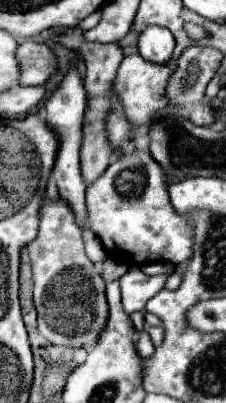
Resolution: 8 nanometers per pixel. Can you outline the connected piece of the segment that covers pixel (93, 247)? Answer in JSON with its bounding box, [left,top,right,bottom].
[83,231,107,263]

